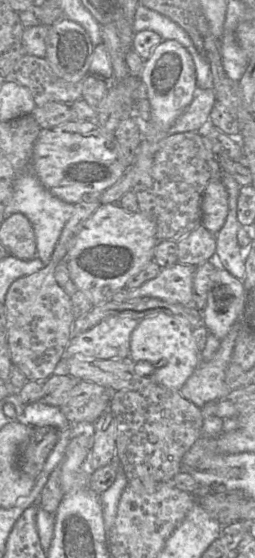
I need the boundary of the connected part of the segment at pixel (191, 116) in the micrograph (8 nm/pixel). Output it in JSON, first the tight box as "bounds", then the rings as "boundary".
{"bounds":[168,89,216,135],"boundary":[[[197,89],[190,105],[178,117],[168,131],[168,135],[183,132],[201,132],[210,124],[210,113],[216,102],[213,89]]]}

